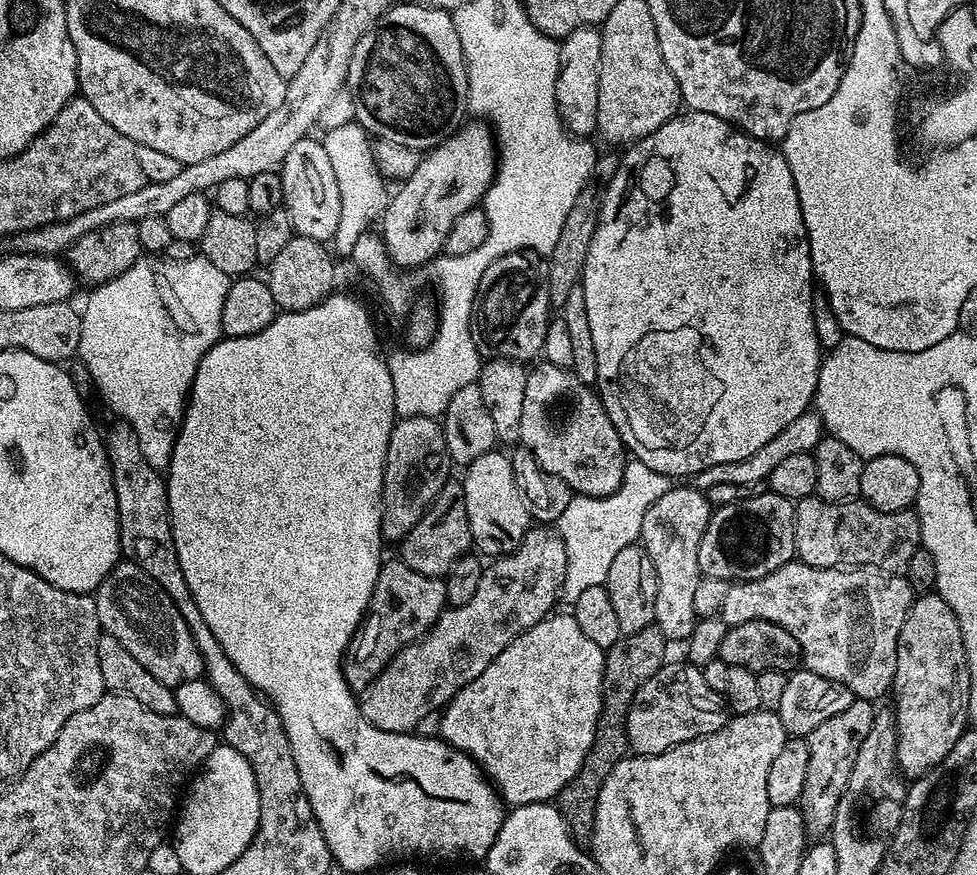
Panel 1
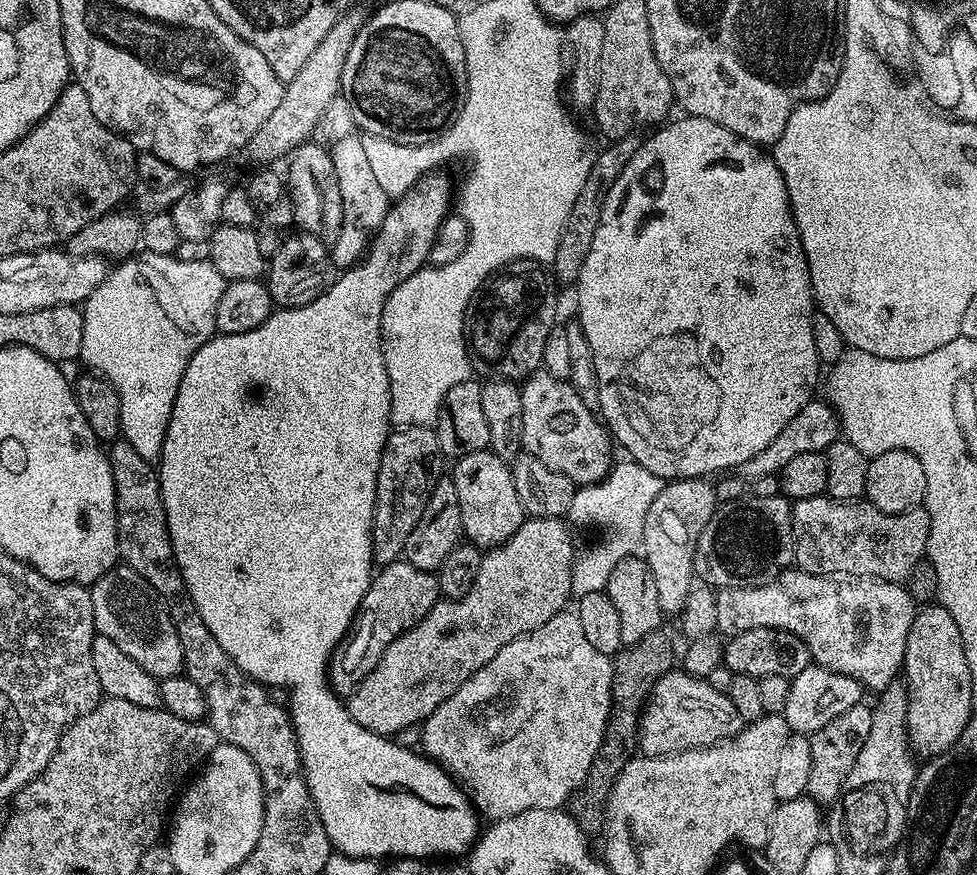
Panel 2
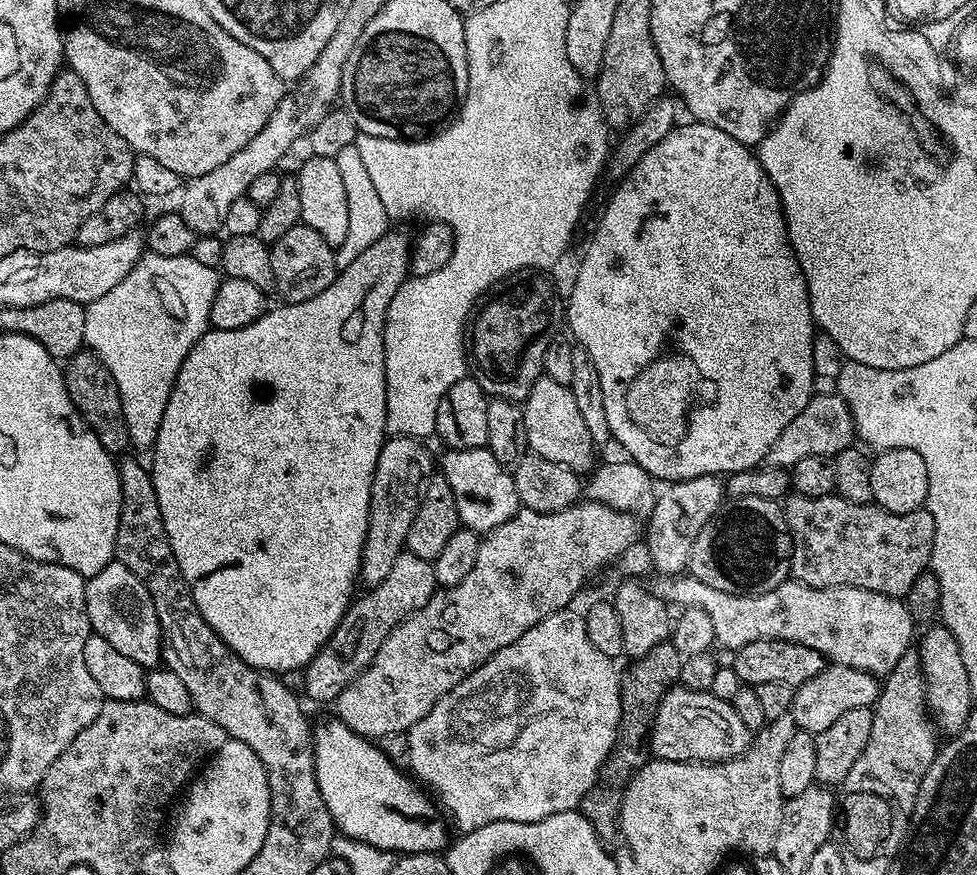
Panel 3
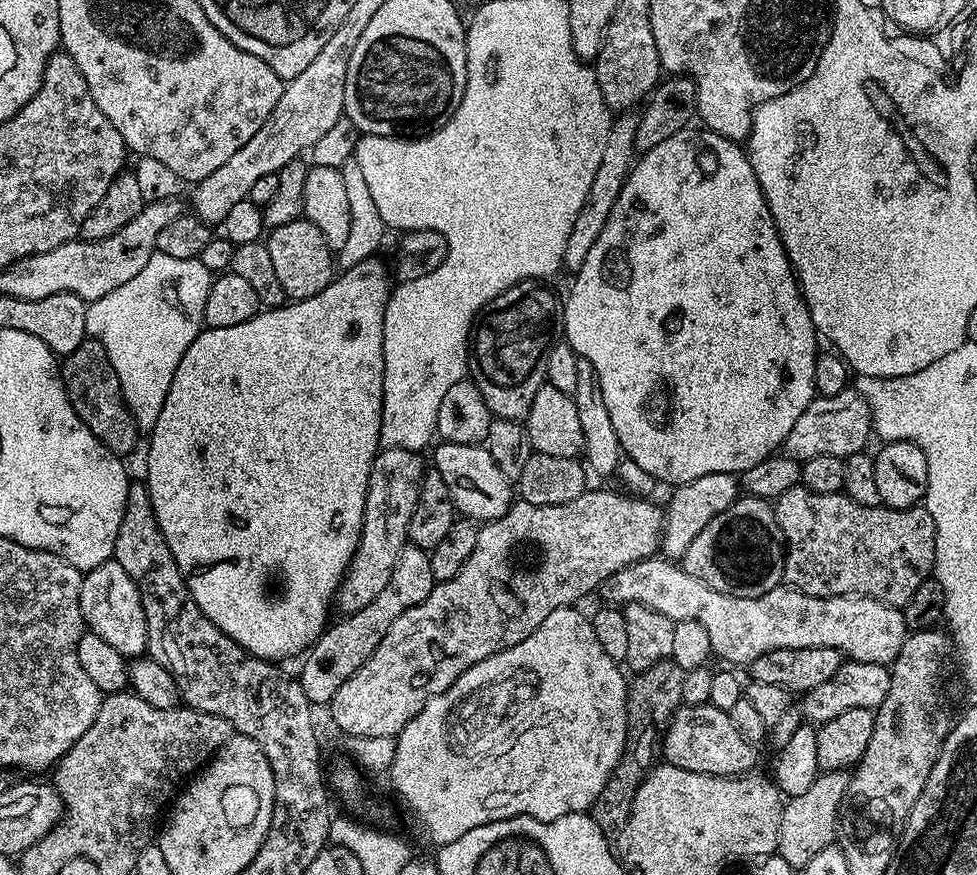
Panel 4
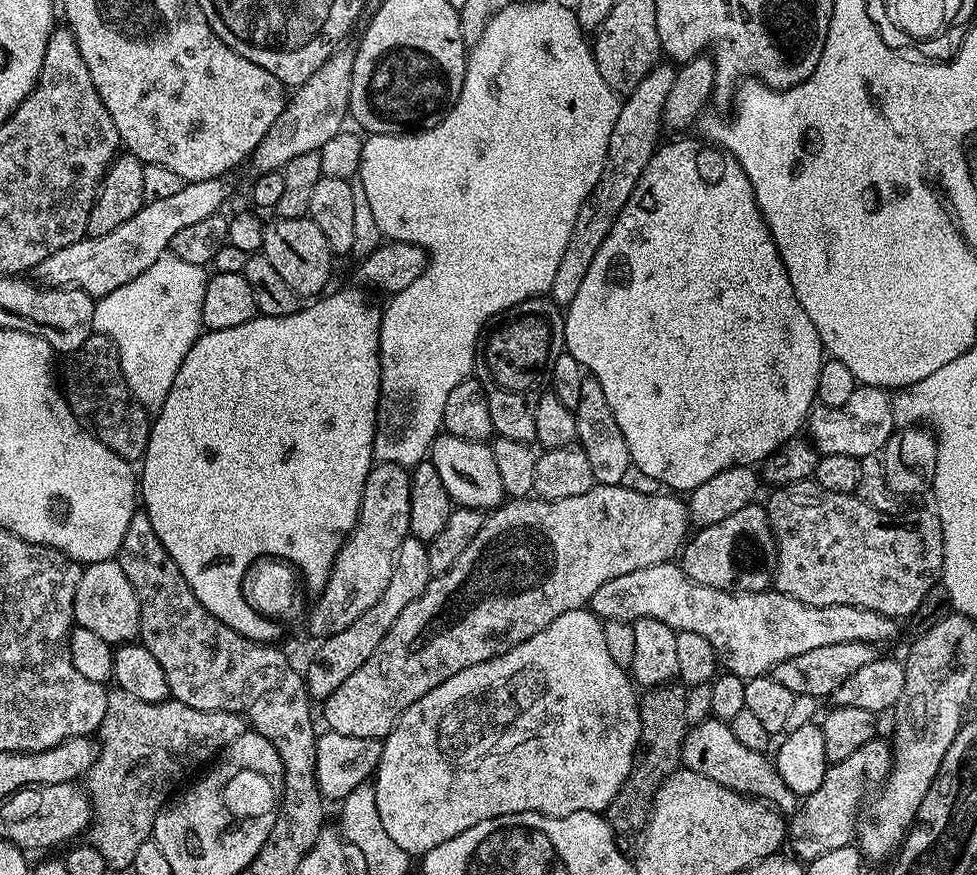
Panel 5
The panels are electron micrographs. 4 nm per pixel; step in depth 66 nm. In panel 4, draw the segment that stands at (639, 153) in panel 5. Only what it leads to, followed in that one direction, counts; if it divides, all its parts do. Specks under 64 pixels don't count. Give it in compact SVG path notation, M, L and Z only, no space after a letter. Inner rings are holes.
M632 110L619 113L612 121L606 146L602 150L602 163L598 165L598 174L594 174L594 186L590 186L590 194L586 194L586 202L582 202L582 210L578 210L578 218L574 218L570 238L566 238L563 267L569 268L569 273L575 274L582 266L582 262L586 262L586 254L590 254L590 246L598 242L598 234L602 234L602 226L606 226L606 218L610 218L610 210L614 210L614 202L618 202L618 194L632 173L632 166L638 159L634 134L638 130L639 122L639 115Z

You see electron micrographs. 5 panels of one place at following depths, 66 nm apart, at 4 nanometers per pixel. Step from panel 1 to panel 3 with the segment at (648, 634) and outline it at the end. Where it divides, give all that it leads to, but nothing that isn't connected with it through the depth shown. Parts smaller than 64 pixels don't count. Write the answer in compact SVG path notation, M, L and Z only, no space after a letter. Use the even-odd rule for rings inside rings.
M665 642L654 646L650 654L633 659L629 663L632 665L629 666L628 673L623 673L620 682L620 734L616 737L616 744L610 750L606 762L600 767L600 776L579 806L579 811L592 823L592 829L605 846L617 839L624 791L632 781L632 775L646 762L646 745L650 740L660 699L679 681L681 659L680 651L671 642Z

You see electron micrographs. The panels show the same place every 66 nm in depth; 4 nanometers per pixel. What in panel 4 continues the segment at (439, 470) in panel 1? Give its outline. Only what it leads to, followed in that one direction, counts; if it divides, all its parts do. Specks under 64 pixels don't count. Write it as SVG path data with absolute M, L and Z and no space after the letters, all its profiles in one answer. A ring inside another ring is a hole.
M384 448L377 452L368 479L360 541L352 561L348 563L340 590L334 597L335 607L340 607L341 613L351 614L362 610L362 606L370 606L370 602L374 602L374 598L386 590L386 582L390 582L390 574L398 562L398 554L409 543L410 518L414 514L414 506L418 506L426 471L422 457L420 452L401 448Z

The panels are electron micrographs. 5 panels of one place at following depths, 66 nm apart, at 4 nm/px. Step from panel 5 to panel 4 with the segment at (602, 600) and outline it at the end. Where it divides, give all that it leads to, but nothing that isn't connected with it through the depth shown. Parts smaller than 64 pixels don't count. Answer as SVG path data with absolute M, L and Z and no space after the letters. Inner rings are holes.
M667 558L639 560L608 577L606 589L613 605L641 604L671 620L693 620L706 626L717 657L732 664L751 665L762 654L783 648L833 648L849 660L891 665L902 650L908 627L904 613L869 596L811 596L781 586L758 598L722 594Z

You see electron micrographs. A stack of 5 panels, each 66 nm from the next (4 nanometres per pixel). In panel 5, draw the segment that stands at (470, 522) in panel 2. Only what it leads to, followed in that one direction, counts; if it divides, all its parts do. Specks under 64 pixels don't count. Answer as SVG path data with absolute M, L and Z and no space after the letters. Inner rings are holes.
M441 434L432 444L430 459L438 470L438 478L442 478L442 486L446 486L453 505L495 510L505 503L506 493L502 486L502 477L498 474L494 454L487 443Z

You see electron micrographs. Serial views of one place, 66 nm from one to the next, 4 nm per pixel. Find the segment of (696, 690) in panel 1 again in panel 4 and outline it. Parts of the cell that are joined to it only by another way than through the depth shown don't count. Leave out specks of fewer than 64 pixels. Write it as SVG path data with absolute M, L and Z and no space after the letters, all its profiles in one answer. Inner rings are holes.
M694 704L677 708L676 715L666 725L666 731L668 733L665 736L663 733L662 736L663 759L682 770L710 774L711 776L742 776L755 769L752 767L756 764L757 749L749 740L742 738L742 734L738 734L738 729L734 726L734 722L730 722L728 713L720 708L715 708L712 704Z

